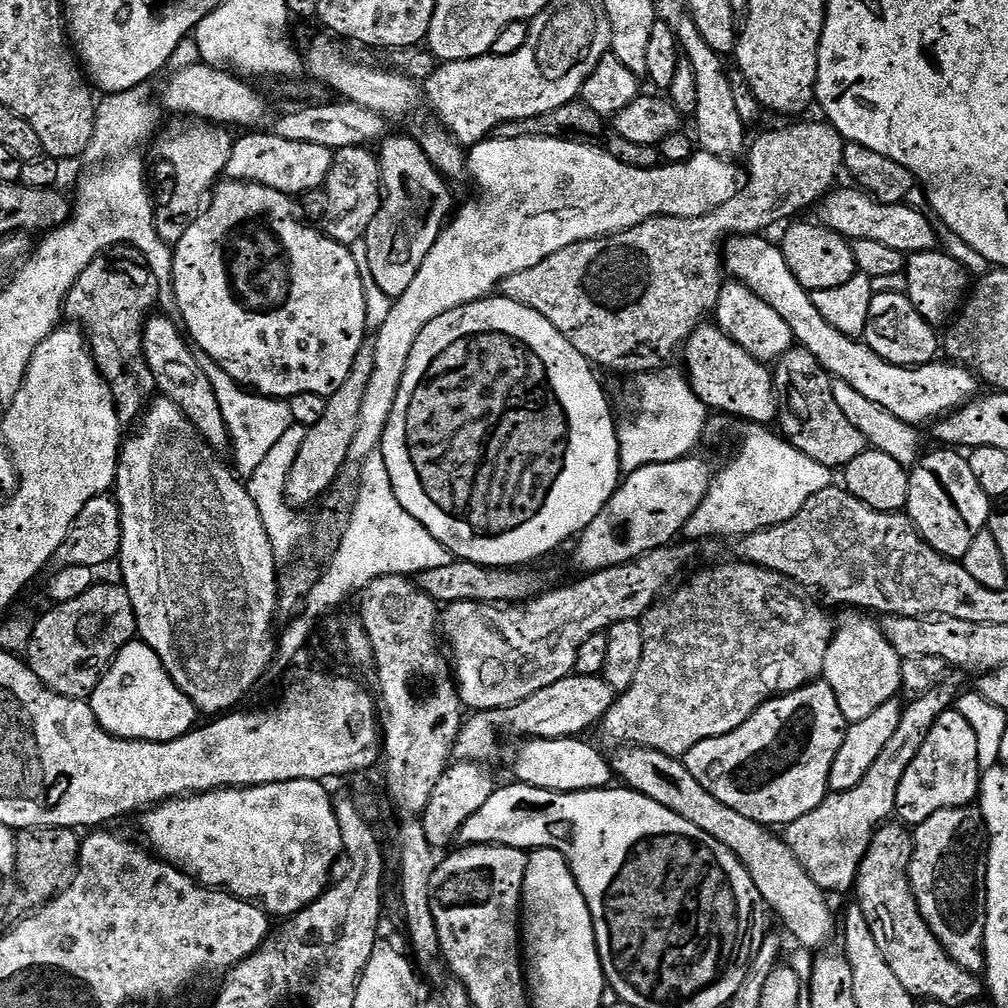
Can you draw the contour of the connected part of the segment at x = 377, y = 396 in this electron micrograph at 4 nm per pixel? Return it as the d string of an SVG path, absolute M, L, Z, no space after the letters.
M489 137L473 145L466 156L466 168L469 175L476 179L476 188L480 193L453 218L452 224L446 225L441 232L439 229L418 274L414 274L414 282L406 286L401 296L395 297L386 322L382 322L375 333L374 372L370 374L366 394L362 394L362 414L358 414L358 434L354 434L354 442L350 446L349 461L367 461L373 455L371 452L379 449L394 398L398 396L404 364L410 358L410 350L420 333L416 316L420 322L429 324L434 322L434 318L458 306L483 300L510 274L530 270L530 266L538 266L538 262L571 244L623 232L656 216L701 217L729 201L736 193L740 177L733 164L725 157L700 150L682 163L665 163L658 168L627 166L595 145L568 138Z

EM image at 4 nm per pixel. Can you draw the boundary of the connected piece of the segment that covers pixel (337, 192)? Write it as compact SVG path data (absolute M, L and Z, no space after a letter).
M367 147L338 148L335 149L330 166L330 174L322 189L324 196L324 225L322 231L331 240L337 240L340 244L355 245L368 230L377 209L380 208L382 189L380 186L380 161L375 151Z

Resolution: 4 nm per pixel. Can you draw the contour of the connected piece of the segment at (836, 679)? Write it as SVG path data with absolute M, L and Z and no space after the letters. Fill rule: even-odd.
M856 610L843 612L846 613L837 619L832 640L827 646L821 677L835 694L844 721L849 724L866 718L901 691L903 659L884 636L883 629L868 620L867 615Z

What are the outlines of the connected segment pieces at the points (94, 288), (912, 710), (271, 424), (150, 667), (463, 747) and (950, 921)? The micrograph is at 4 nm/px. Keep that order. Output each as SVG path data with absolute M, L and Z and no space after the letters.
M108 254L96 256L94 262L78 274L64 300L62 312L83 332L100 376L116 400L121 421L128 422L135 421L147 409L156 387L144 362L144 322L157 307L160 291L152 273L143 263L111 260L110 257Z
M956 674L945 675L932 691L918 696L900 713L898 728L886 742L886 748L878 754L878 760L870 770L866 770L866 778L858 782L848 792L834 792L825 796L823 802L810 814L802 814L794 823L783 829L782 841L792 852L792 857L801 864L806 874L825 893L853 891L860 862L868 849L868 841L882 824L893 819L896 810L898 782L902 782L902 774L906 774L906 766L918 754L926 734L934 726L934 722L943 712L949 711L950 701L957 695L961 677Z
M201 355L198 363L214 390L214 398L218 398L218 410L222 410L222 418L228 427L230 453L232 452L233 458L236 459L235 471L241 477L249 478L268 451L278 443L282 434L294 424L292 412L283 400L245 390L235 380L231 380L209 356Z
M139 638L122 646L92 691L90 703L100 727L120 740L149 740L165 744L182 738L198 724L198 713L190 698L178 690L154 650Z
M575 674L530 694L513 708L496 708L493 712L476 712L463 721L454 752L461 761L483 765L496 752L496 732L500 736L520 736L530 740L567 740L585 735L587 728L601 723L614 699L611 687L600 676Z
M975 807L967 808L951 808L950 810L938 810L938 814L934 814L930 818L926 818L926 822L915 825L912 837L912 856L908 859L908 885L912 888L912 896L916 899L916 909L920 911L920 916L926 922L926 926L934 934L934 938L938 938L938 942L946 950L946 954L958 966L967 972L975 972L977 974L985 971L984 966L984 914L982 911L982 821L979 811Z

